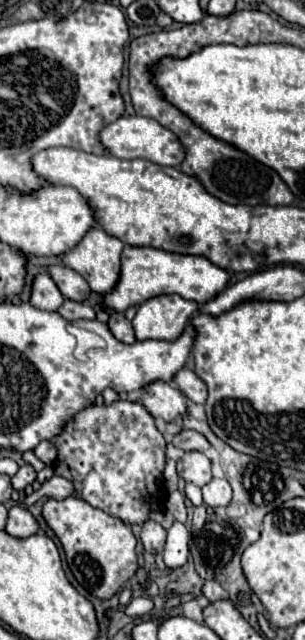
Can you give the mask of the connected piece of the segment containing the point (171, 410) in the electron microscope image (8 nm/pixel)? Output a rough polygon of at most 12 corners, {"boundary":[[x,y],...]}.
{"boundary":[[165,381],[141,389],[141,403],[167,423],[183,417],[187,397]]}

